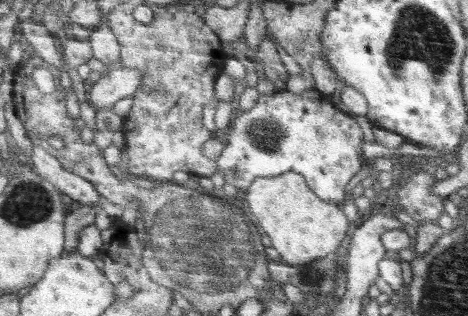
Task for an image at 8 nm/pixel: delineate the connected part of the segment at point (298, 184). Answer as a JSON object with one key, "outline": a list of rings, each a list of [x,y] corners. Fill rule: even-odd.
{"outline":[[[298,172],[282,173],[274,178],[257,178],[241,196],[252,219],[263,234],[270,237],[281,261],[292,266],[305,265],[334,253],[348,232],[345,212],[334,203],[323,202],[305,183],[305,176]]]}

